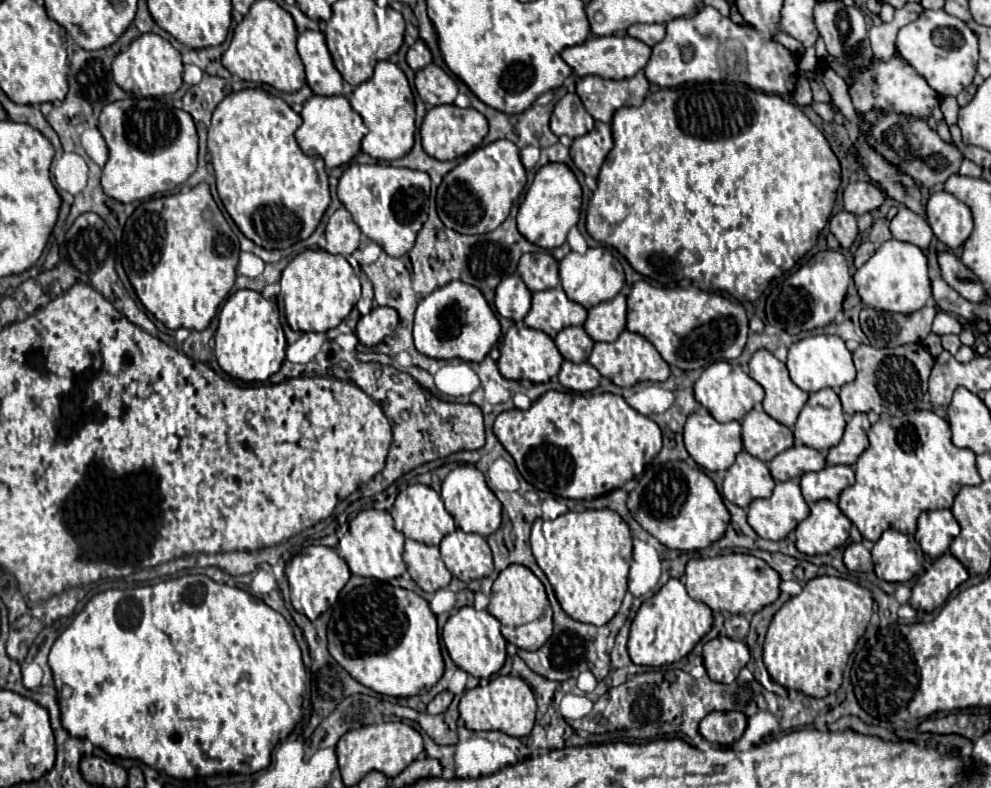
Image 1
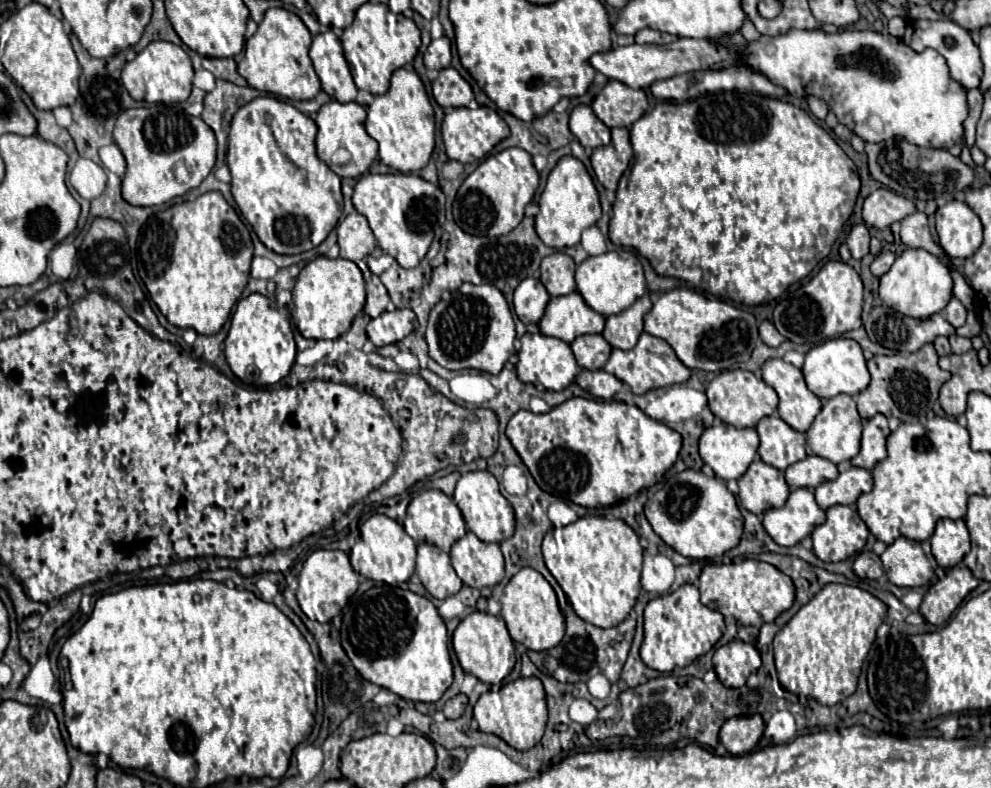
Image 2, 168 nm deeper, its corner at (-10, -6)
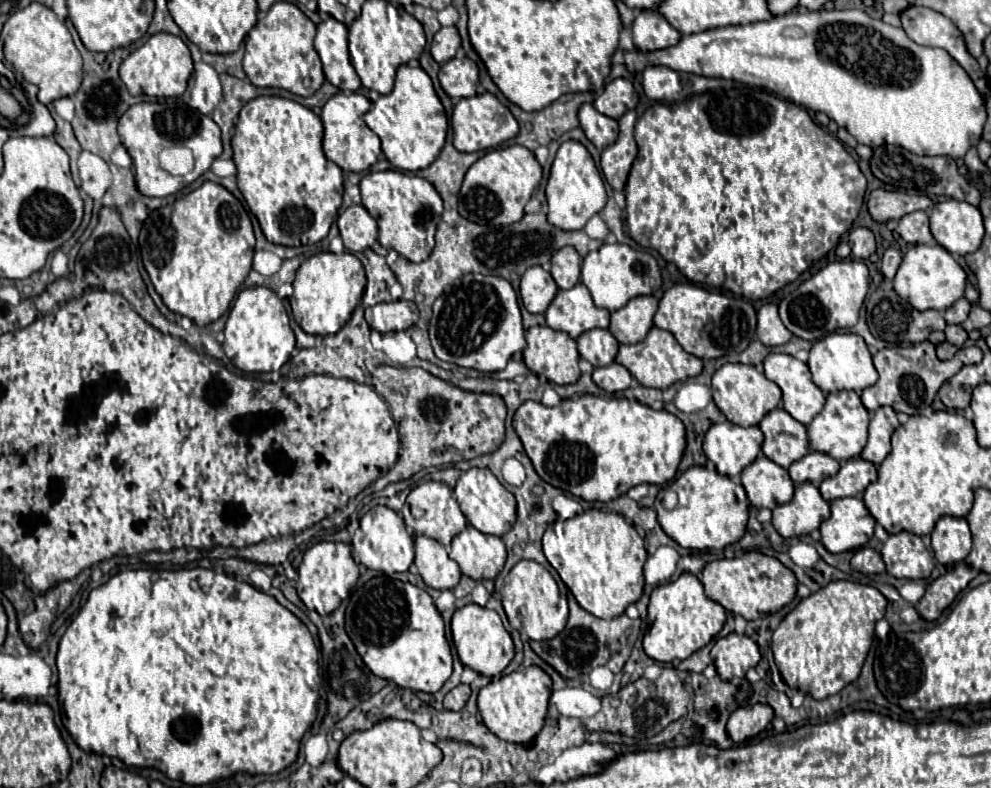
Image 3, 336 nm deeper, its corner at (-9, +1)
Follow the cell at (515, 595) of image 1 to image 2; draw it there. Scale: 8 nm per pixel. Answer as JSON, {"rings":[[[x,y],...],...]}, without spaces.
{"rings":[[[524,568],[510,578],[500,598],[502,618],[514,642],[524,644],[528,650],[550,650],[554,648],[565,634],[565,619],[556,600],[556,592],[544,580],[544,576],[532,568]]]}

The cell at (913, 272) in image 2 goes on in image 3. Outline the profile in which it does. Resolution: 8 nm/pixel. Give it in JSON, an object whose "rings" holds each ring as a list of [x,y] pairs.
{"rings":[[[913,245],[905,257],[903,263],[895,275],[895,291],[909,301],[917,311],[937,309],[945,311],[965,295],[965,281],[967,273],[963,267],[951,257],[951,253],[939,245]]]}

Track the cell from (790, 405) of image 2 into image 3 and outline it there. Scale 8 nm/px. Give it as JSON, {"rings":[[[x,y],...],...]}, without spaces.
{"rings":[[[769,353],[765,359],[765,375],[777,383],[783,391],[783,409],[809,425],[813,417],[823,409],[825,395],[811,381],[807,363],[785,353]]]}

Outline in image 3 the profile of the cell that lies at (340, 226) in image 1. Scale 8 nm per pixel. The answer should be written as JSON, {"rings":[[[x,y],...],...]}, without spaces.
{"rings":[[[351,205],[337,219],[345,249],[355,253],[371,247],[377,241],[377,221],[363,205]]]}

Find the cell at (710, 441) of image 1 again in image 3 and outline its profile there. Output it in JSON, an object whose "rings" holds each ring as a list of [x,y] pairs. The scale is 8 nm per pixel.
{"rings":[[[723,421],[709,427],[703,441],[703,451],[721,475],[739,475],[761,453],[763,433],[759,427],[739,427]]]}

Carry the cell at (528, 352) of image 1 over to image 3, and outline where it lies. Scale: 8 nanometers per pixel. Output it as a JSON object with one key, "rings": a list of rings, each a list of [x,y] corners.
{"rings":[[[547,325],[527,329],[525,337],[527,347],[523,351],[523,359],[531,371],[535,371],[537,375],[545,375],[557,385],[577,383],[581,371],[575,339]]]}

